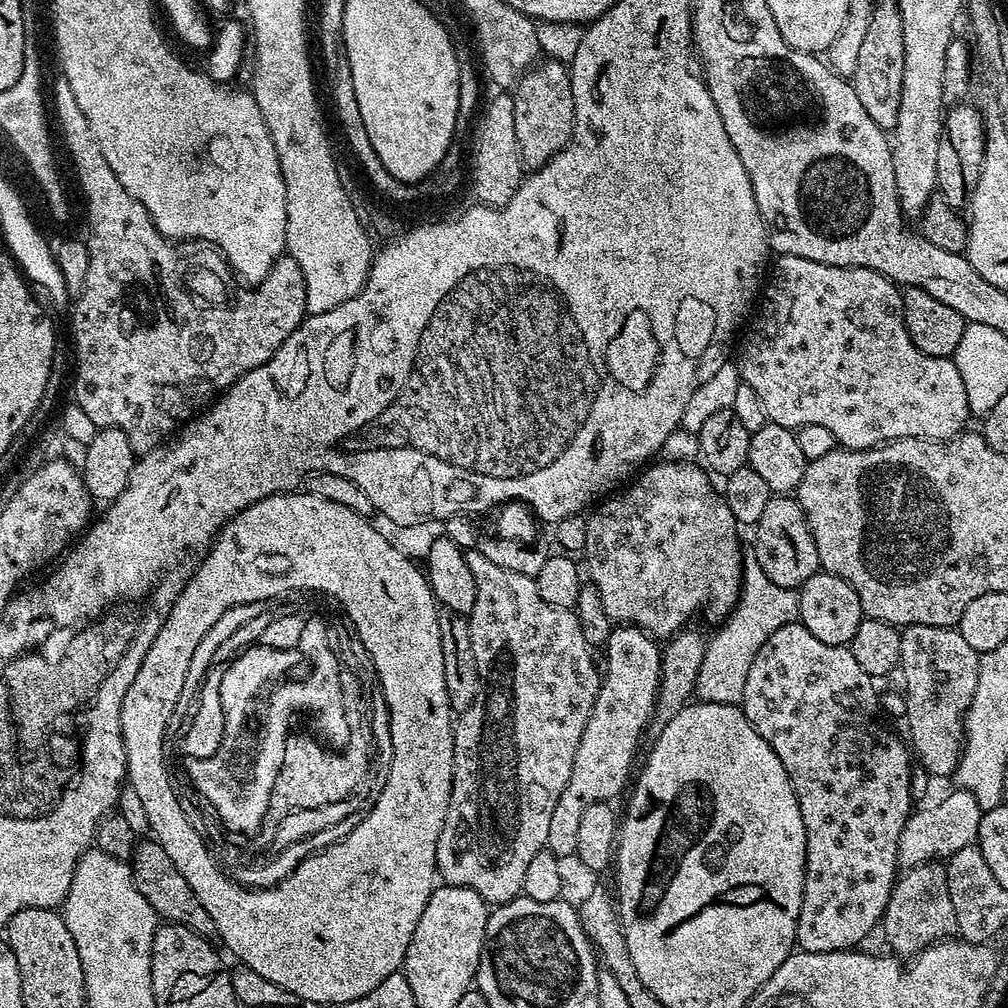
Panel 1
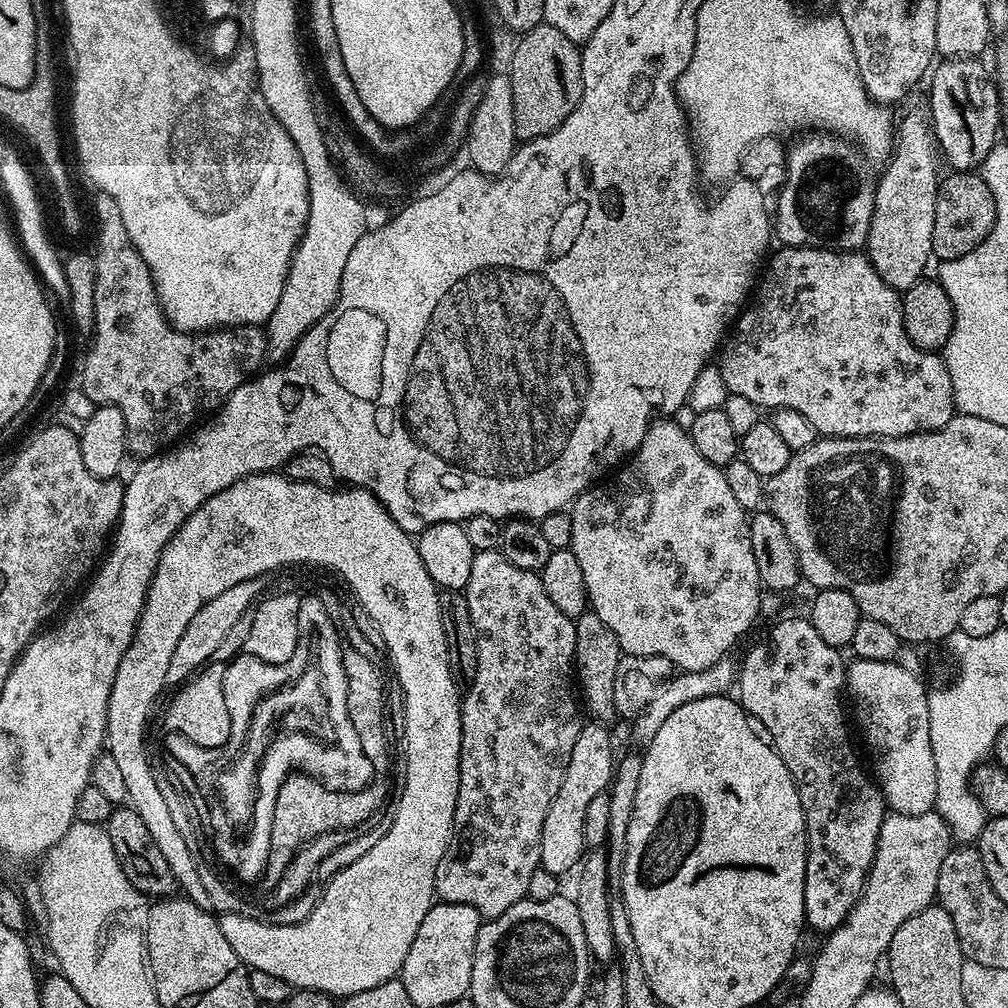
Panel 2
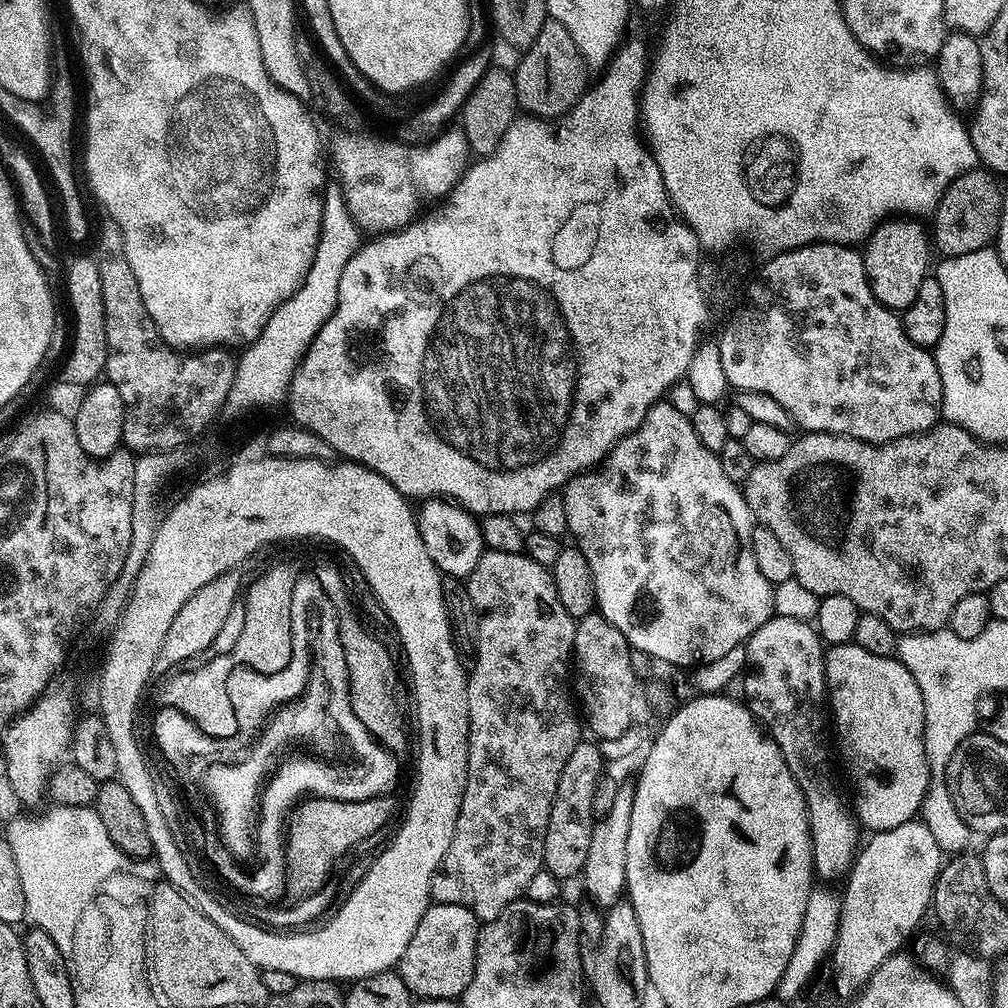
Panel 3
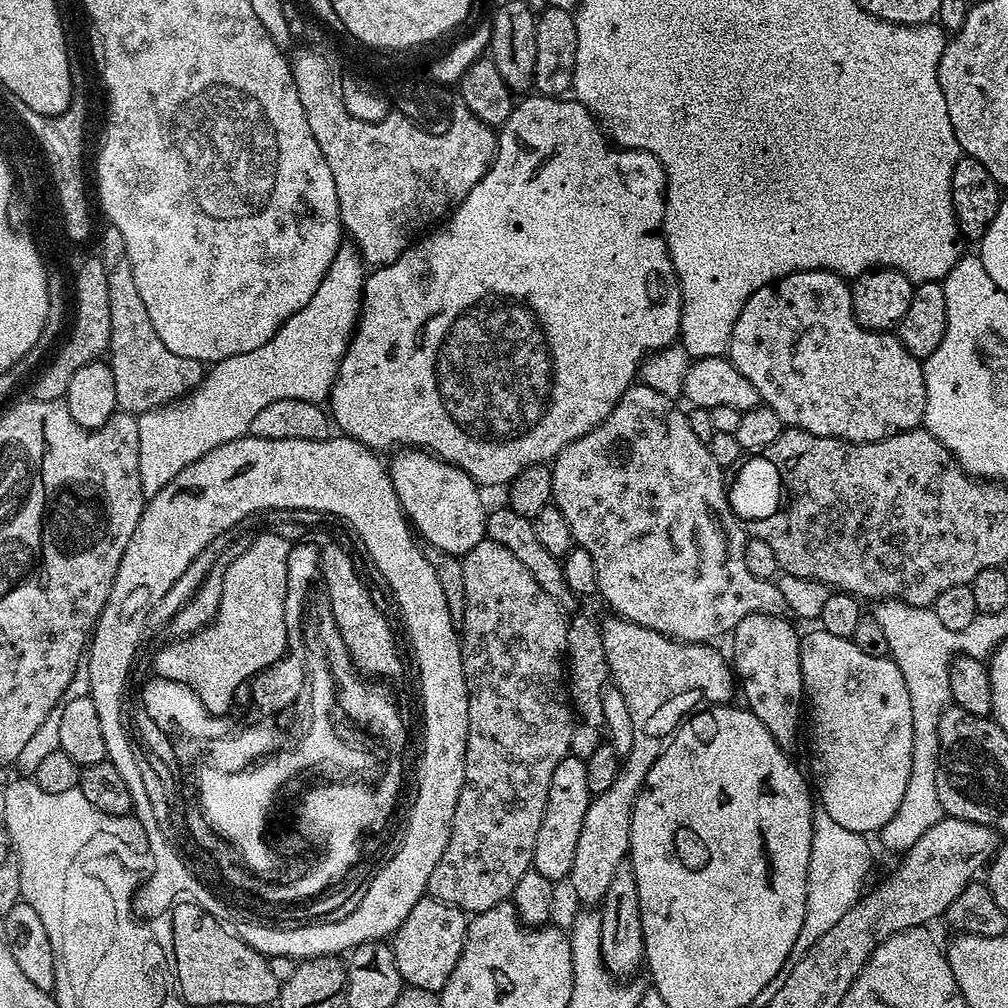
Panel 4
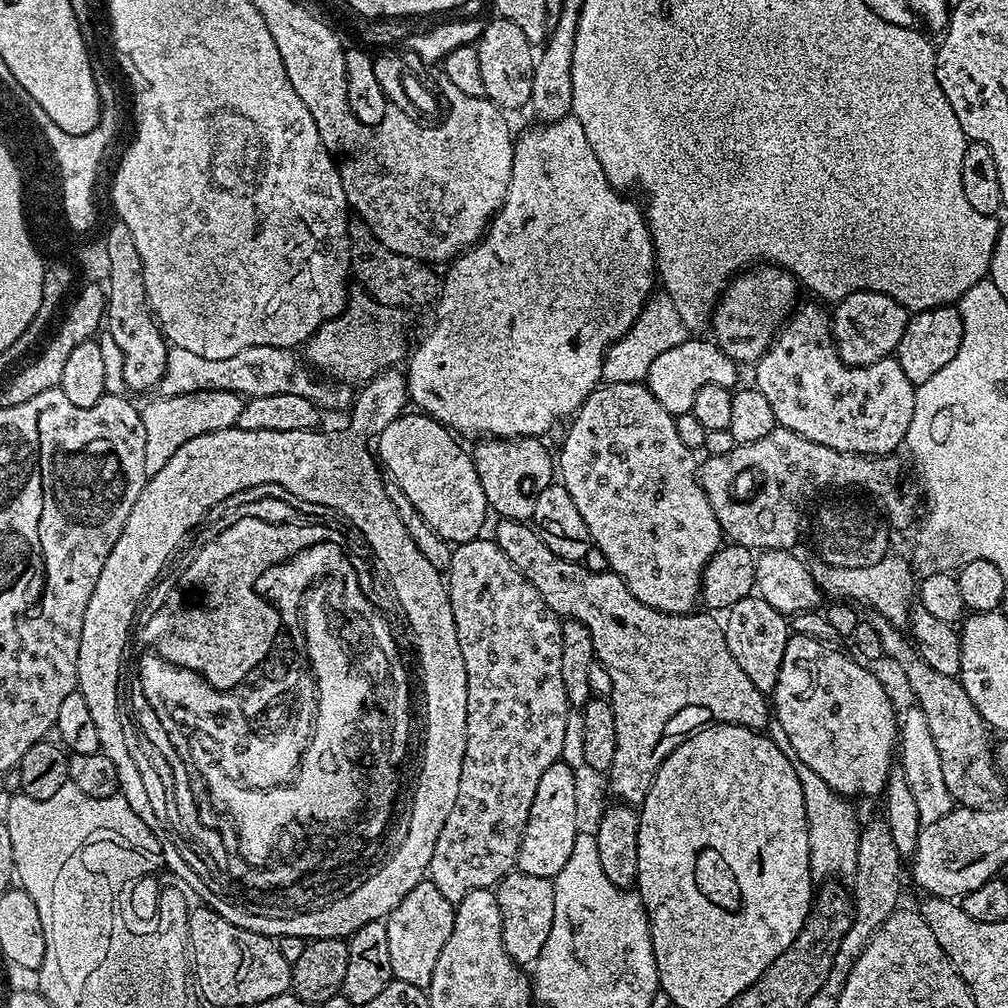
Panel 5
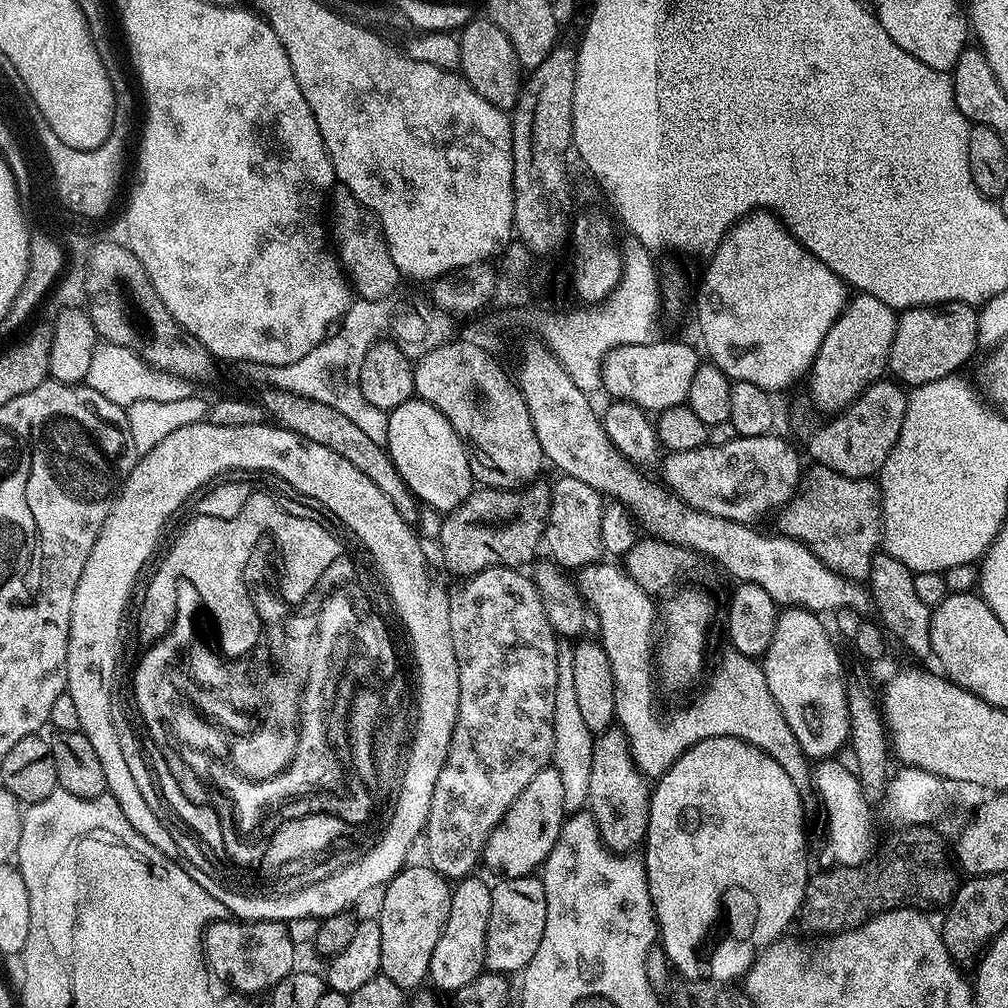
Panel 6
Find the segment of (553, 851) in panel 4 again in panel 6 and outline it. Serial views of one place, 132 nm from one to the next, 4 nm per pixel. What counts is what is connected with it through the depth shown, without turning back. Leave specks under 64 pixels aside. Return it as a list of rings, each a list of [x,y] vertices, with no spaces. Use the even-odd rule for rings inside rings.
[[[553,766],[538,770],[538,774],[530,778],[526,790],[514,798],[510,810],[506,810],[504,821],[492,831],[484,847],[483,863],[505,877],[533,875],[544,865],[550,850],[554,850],[554,842],[558,842],[566,819],[565,798],[559,770]]]

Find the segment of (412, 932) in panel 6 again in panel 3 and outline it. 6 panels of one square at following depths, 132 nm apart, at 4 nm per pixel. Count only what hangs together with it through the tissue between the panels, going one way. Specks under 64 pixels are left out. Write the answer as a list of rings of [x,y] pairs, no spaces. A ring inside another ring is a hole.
[[[429,903],[406,954],[402,954],[398,971],[413,997],[426,1000],[456,1000],[463,997],[470,978],[474,978],[476,940],[482,924],[466,906]]]

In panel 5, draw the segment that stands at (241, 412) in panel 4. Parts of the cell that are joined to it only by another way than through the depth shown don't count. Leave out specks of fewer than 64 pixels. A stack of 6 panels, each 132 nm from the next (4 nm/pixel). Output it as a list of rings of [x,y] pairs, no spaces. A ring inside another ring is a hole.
[[[352,290],[348,293],[348,302],[343,310],[330,318],[321,328],[317,329],[314,335],[306,342],[308,356],[306,360],[317,373],[331,378],[337,382],[367,382],[376,375],[377,372],[401,363],[409,355],[410,343],[404,337],[404,324],[399,320],[397,309],[388,308],[384,304],[379,304],[374,297],[368,295],[363,290]],[[191,392],[177,396],[161,395],[160,400],[152,400],[143,405],[140,417],[146,430],[145,473],[157,472],[170,460],[174,450],[198,434],[210,434],[214,430],[233,427],[239,418],[245,401],[232,392]]]

